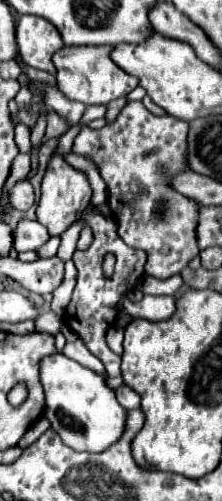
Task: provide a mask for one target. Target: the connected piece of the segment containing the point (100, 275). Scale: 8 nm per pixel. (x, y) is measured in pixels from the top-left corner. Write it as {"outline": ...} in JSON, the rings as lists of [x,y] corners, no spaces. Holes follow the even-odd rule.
{"outline":[[[90,207],[88,211],[84,211],[82,219],[86,219],[88,225],[92,227],[94,243],[92,243],[90,249],[76,251],[74,257],[72,257],[74,265],[78,269],[78,283],[76,283],[72,301],[68,303],[68,307],[62,315],[62,321],[66,321],[70,325],[70,329],[86,343],[86,347],[104,363],[108,377],[120,377],[120,357],[108,349],[104,333],[108,331],[112,319],[118,317],[120,299],[124,295],[128,295],[132,291],[132,287],[136,287],[138,279],[144,275],[146,251],[132,249],[118,237],[118,223],[116,223],[114,217],[102,217],[102,215],[94,213],[92,207]],[[108,253],[112,253],[116,257],[114,273],[110,277],[104,275],[104,269],[102,269],[104,257]]]}

